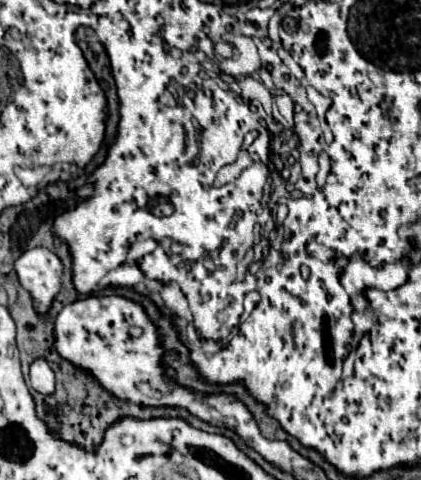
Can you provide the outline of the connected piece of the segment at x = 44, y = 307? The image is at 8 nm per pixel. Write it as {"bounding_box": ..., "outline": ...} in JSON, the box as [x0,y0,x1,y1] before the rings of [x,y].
{"bounding_box":[16,247,63,315],"outline":[[[46,247],[28,249],[16,261],[16,273],[22,287],[32,293],[34,311],[46,315],[62,281],[63,264],[58,255]]]}

